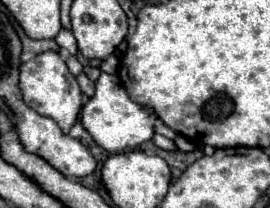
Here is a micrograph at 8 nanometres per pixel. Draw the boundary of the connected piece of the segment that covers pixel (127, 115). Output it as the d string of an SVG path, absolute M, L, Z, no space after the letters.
M102 72L100 78L96 80L96 94L84 104L80 120L82 120L82 126L86 128L86 132L94 138L94 142L98 146L116 154L124 148L136 148L136 146L152 140L156 114L150 112L148 108L144 108L142 104L132 102L130 96L126 94L126 90L120 86L116 76Z

